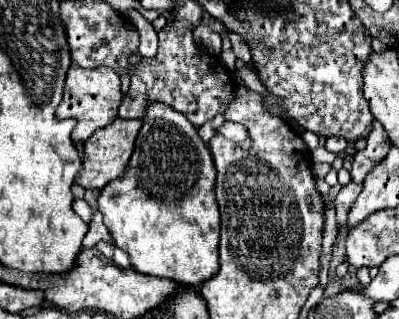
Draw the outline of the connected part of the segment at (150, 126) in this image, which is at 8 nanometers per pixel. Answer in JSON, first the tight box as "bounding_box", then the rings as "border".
{"bounding_box":[98,104,220,286],"border":[[[150,104],[142,122],[134,154],[124,174],[100,190],[98,210],[104,214],[104,224],[110,230],[114,244],[128,252],[130,264],[136,272],[178,280],[178,284],[186,286],[200,286],[218,272],[220,240],[220,212],[214,196],[216,168],[208,144],[198,136],[198,130],[186,116],[166,104]]]}

